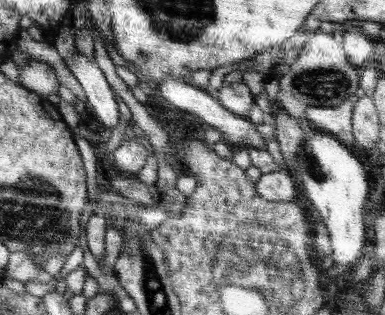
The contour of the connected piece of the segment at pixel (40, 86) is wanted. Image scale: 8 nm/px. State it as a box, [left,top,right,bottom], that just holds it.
[19,60,61,98]

